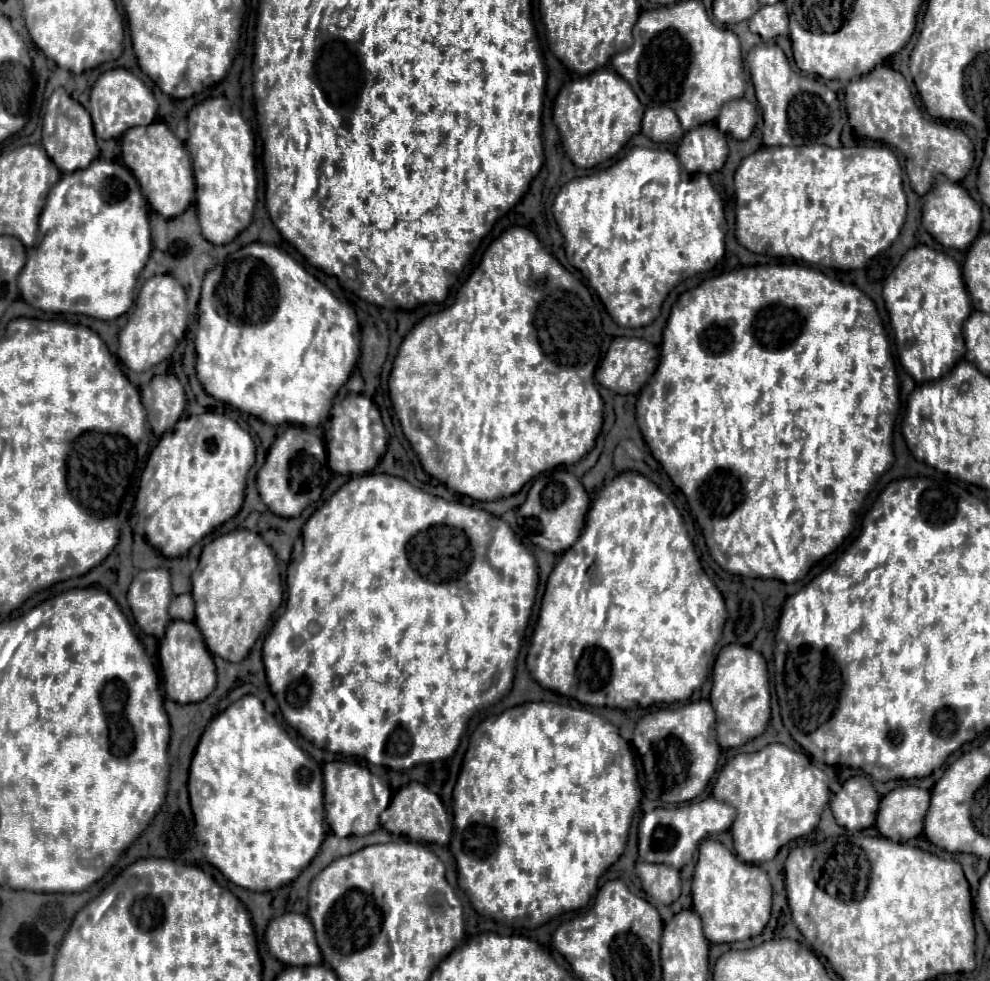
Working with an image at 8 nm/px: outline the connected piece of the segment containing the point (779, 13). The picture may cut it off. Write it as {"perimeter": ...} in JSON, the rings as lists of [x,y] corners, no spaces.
{"perimeter":[[[782,1],[774,5],[762,5],[748,23],[750,31],[758,33],[764,41],[788,35],[788,13]]]}

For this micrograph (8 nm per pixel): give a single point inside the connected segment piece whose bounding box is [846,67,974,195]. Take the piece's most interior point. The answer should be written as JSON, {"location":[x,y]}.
{"location":[881,106]}

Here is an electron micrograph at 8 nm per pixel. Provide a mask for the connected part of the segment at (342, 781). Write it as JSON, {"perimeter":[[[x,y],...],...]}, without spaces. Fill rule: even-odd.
{"perimeter":[[[348,761],[326,763],[323,769],[326,823],[338,837],[364,837],[380,827],[379,816],[392,799],[390,786],[366,767]]]}

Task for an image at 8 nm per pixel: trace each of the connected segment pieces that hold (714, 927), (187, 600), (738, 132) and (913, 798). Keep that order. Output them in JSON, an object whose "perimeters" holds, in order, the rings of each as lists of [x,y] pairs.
{"perimeters":[[[[704,839],[698,849],[698,863],[692,877],[694,911],[702,919],[710,943],[734,943],[762,933],[770,919],[772,887],[766,871],[736,859],[720,841]]],[[[178,595],[170,603],[170,617],[182,621],[194,621],[194,601],[192,595]]],[[[734,99],[722,105],[722,113],[716,121],[722,133],[734,139],[748,139],[756,125],[756,107],[746,99]]],[[[908,785],[896,787],[882,797],[876,827],[892,841],[908,841],[922,833],[922,821],[930,805],[930,793],[926,789]]]]}

